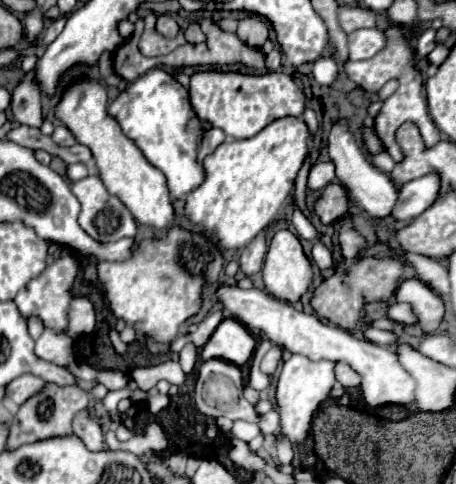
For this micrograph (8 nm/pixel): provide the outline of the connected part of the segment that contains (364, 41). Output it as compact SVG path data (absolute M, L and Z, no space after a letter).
M358 29L348 35L348 47L350 47L350 59L370 59L374 57L382 47L386 39L384 33L378 29Z

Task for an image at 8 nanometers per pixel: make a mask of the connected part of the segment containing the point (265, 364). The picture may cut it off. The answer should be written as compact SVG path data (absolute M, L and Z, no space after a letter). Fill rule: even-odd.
M274 345L274 347L272 347L272 349L270 349L266 355L264 355L264 359L262 359L262 363L260 363L262 373L272 375L272 373L276 371L276 367L278 367L280 359L282 359L282 349L280 349L278 345Z

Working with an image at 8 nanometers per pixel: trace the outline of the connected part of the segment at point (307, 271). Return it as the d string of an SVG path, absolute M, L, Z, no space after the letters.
M282 229L274 235L262 275L268 293L282 301L296 303L306 293L312 281L312 265L294 233Z

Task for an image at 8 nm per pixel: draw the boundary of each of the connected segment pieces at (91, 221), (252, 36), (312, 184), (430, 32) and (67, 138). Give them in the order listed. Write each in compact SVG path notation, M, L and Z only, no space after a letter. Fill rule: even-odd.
M88 175L88 177L72 183L72 193L78 197L78 201L82 205L80 215L78 215L78 223L94 241L112 243L112 241L136 235L136 221L134 221L132 213L118 197L114 197L106 191L106 187L98 175Z
M248 15L246 19L240 19L238 23L238 37L246 41L248 45L262 47L268 41L268 27L262 17L258 15Z
M330 161L328 163L316 163L310 169L310 175L308 175L308 187L312 191L324 189L328 183L332 183L334 177L336 177L336 169L334 169L334 165Z
M424 29L424 31L416 37L416 41L414 41L414 51L416 51L418 57L424 57L424 55L428 55L436 45L438 45L438 41L436 41L436 29Z
M58 125L58 127L54 129L52 139L54 139L54 143L58 143L58 145L62 145L62 147L68 147L68 145L74 145L74 143L76 143L74 135L72 135L64 125Z

